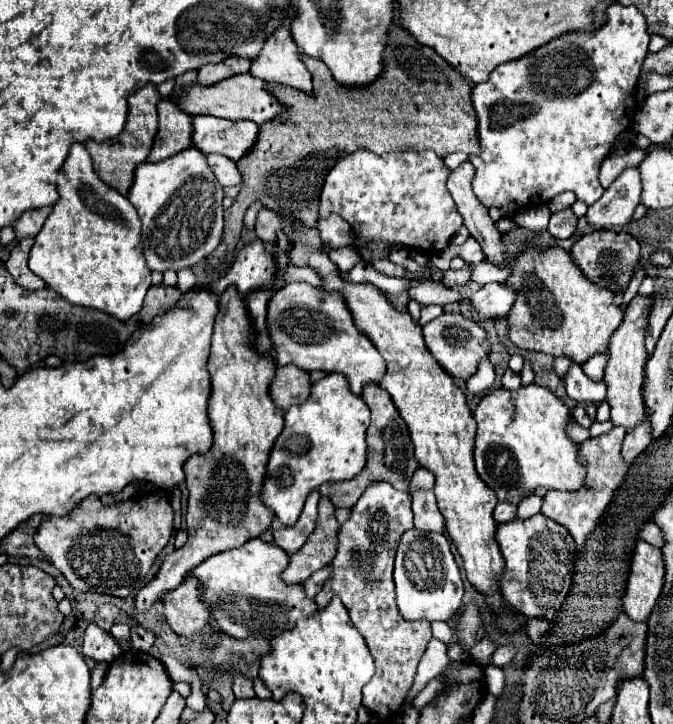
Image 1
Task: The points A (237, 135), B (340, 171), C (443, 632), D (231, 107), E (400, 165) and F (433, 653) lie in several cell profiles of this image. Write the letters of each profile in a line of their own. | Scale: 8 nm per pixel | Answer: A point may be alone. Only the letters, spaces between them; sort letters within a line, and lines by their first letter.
A
B E
C
D
F

